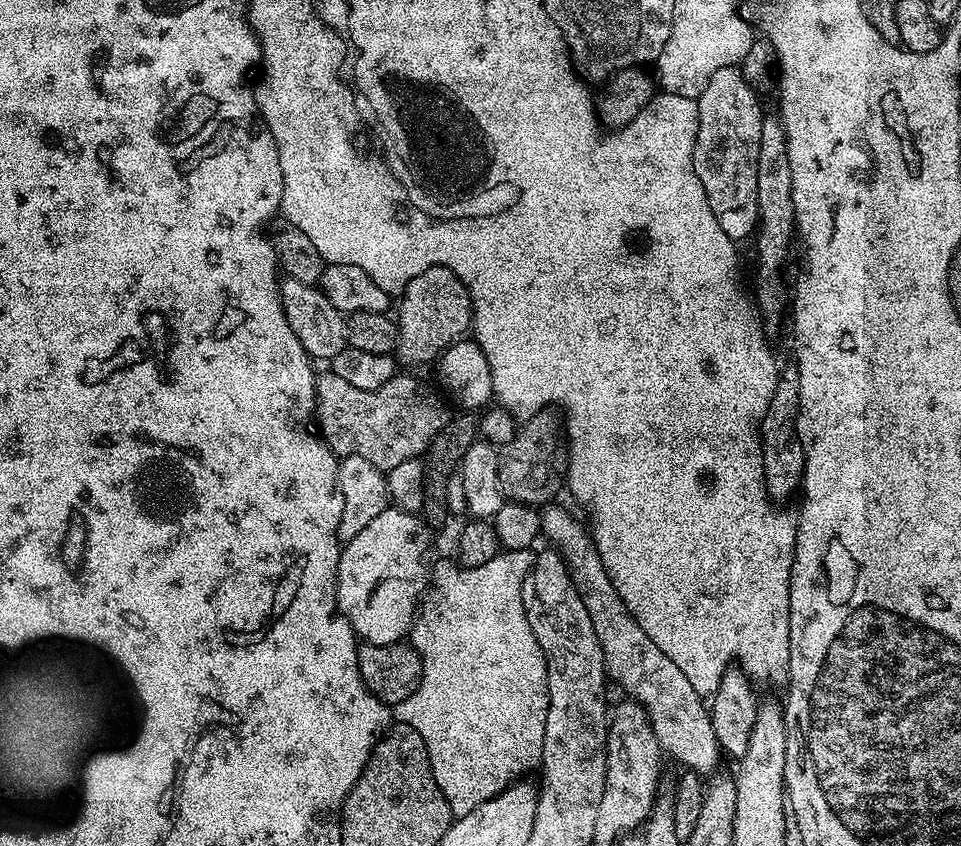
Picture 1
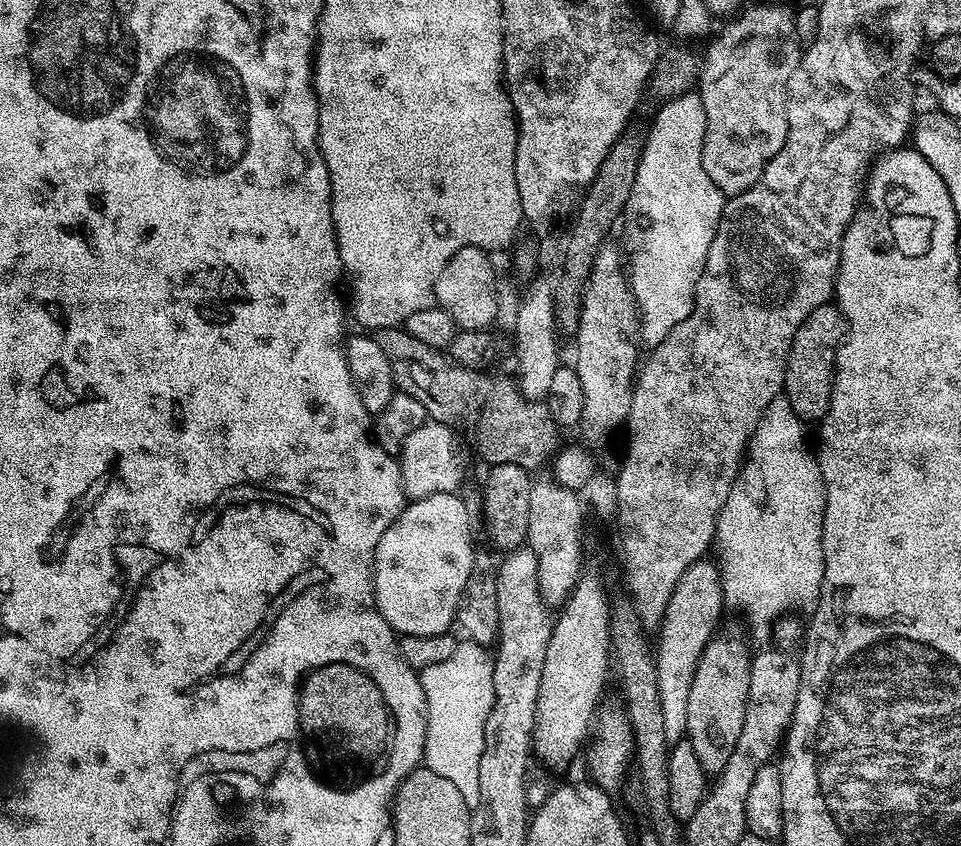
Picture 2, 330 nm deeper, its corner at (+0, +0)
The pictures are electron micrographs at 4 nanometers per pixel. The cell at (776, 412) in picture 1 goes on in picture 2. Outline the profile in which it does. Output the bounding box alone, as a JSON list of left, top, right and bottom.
[783,302,846,422]

